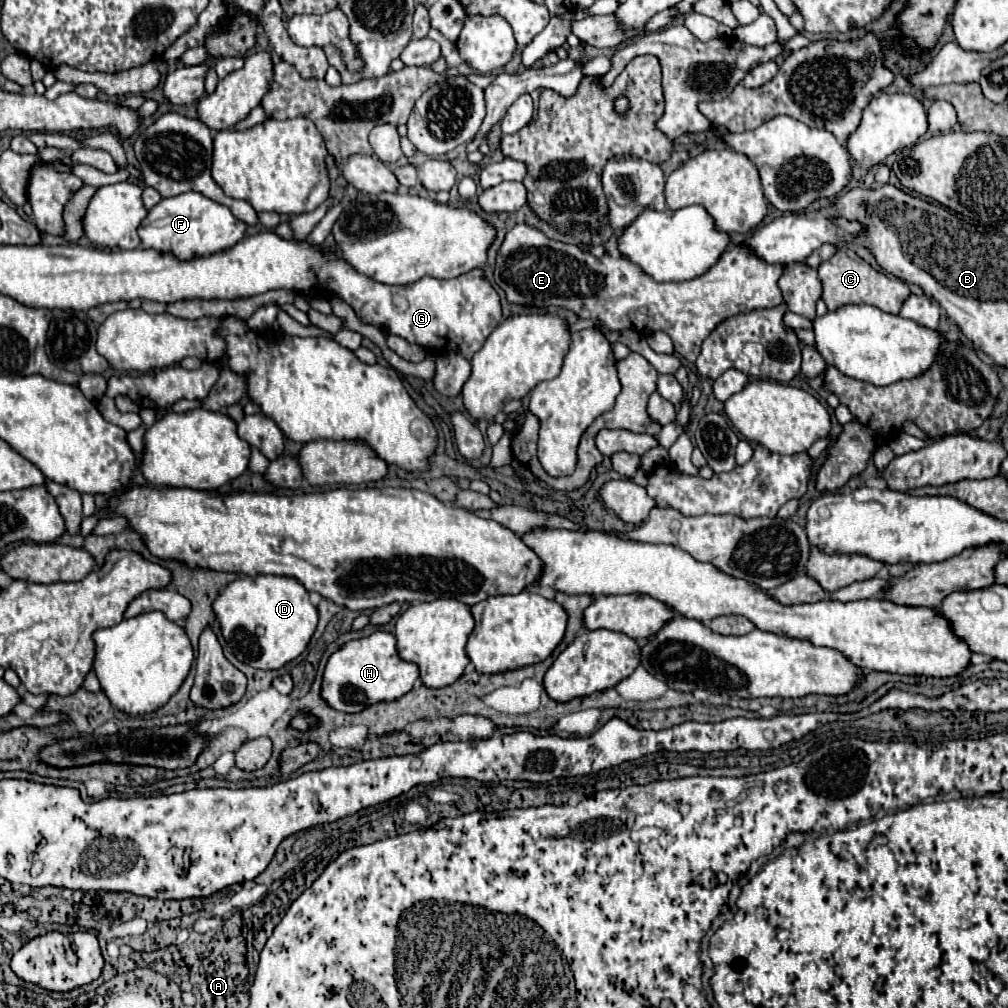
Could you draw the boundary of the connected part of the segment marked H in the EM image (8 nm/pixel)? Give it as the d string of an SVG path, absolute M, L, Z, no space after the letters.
M374 632L360 640L350 640L330 654L322 674L322 700L340 712L354 714L376 702L390 702L410 692L420 678L418 666L404 662L396 652L396 638L390 632Z

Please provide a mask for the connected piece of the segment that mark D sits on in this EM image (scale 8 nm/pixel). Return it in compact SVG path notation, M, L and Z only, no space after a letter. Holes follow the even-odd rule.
M258 574L236 578L218 594L212 610L234 656L240 662L262 670L282 668L286 662L302 654L318 622L318 610L312 606L308 590L290 576ZM258 624L266 630L262 636L256 636L254 632Z

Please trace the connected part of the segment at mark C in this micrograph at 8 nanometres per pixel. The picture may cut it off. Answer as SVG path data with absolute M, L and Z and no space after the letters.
M838 248L836 254L818 266L818 278L822 282L822 300L828 310L836 310L844 304L870 304L888 314L898 314L904 300L910 296L908 286L894 276L886 276L884 272L874 270L868 262L858 258L848 248Z

